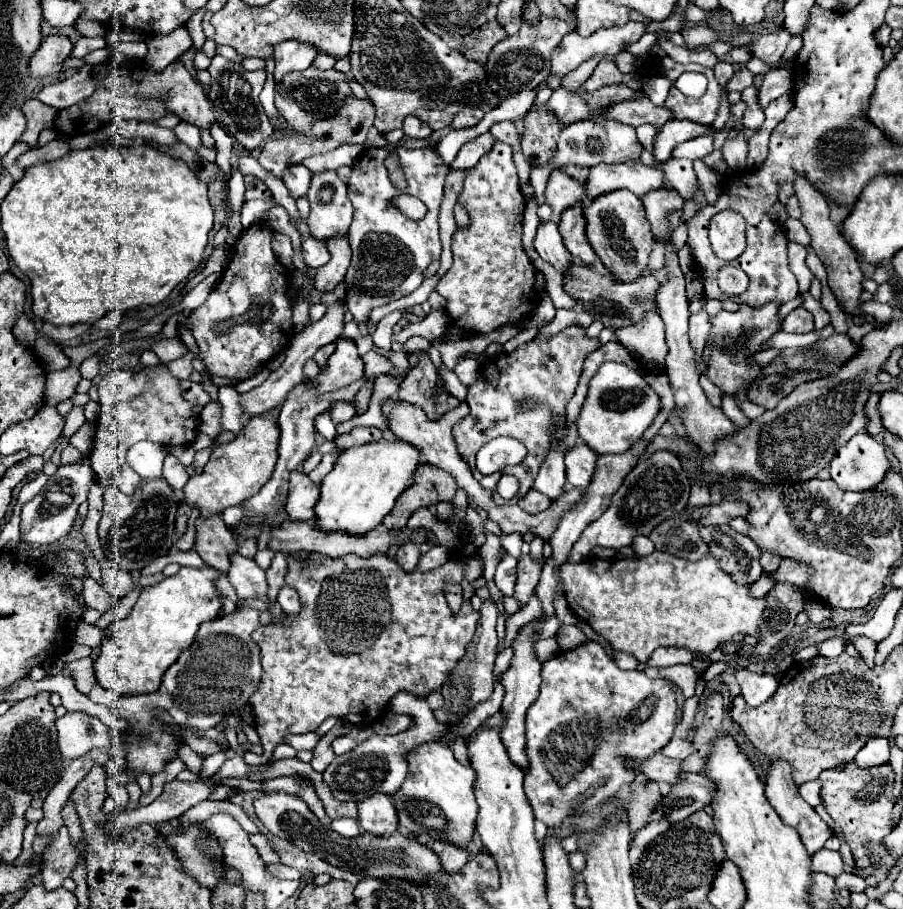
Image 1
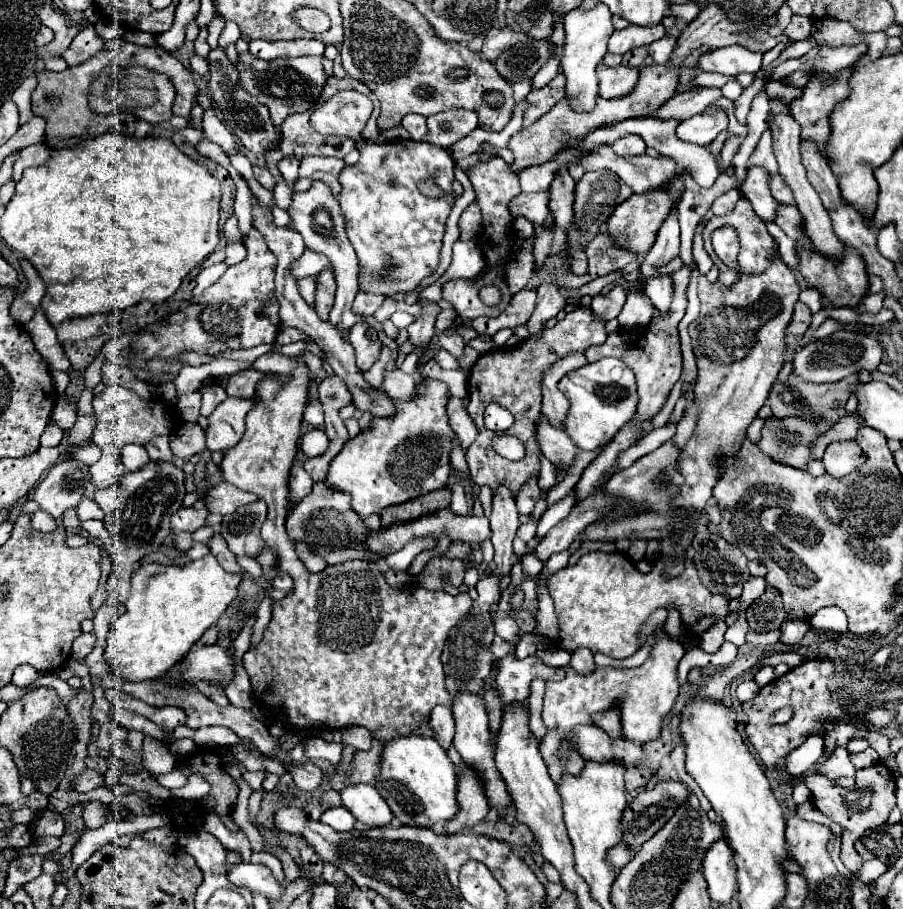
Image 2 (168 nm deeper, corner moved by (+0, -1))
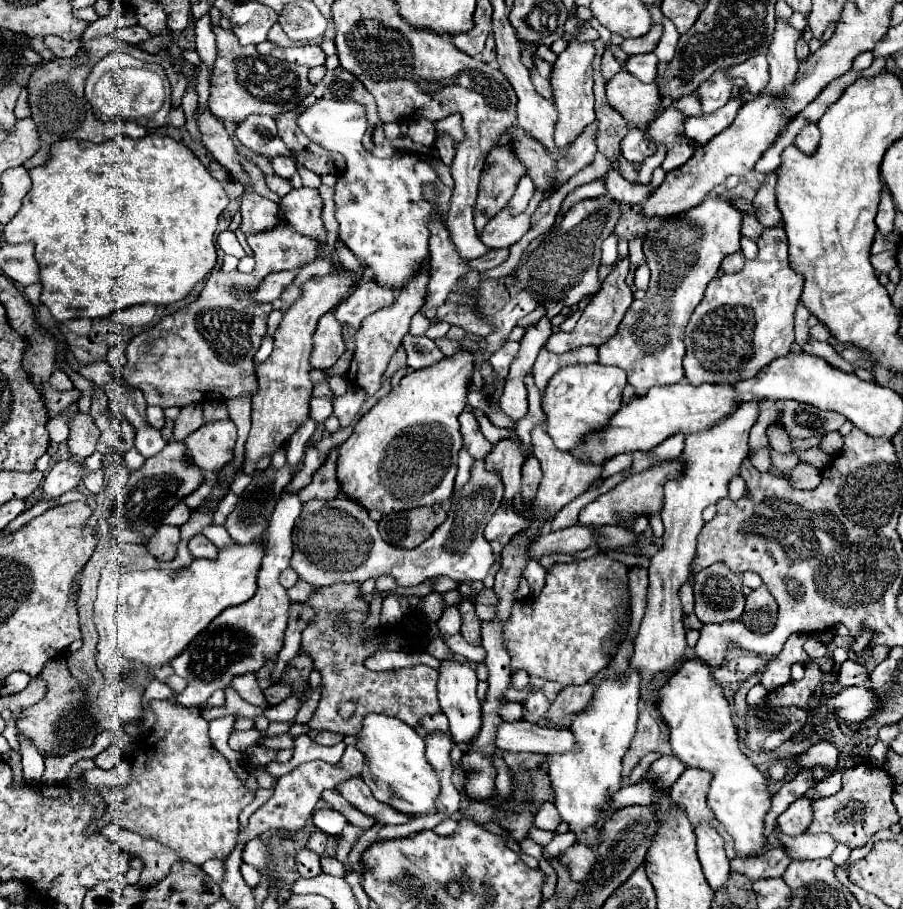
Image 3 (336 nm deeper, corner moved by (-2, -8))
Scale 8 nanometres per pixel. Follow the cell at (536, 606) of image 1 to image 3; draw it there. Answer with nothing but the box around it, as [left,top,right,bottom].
[525,691,549,723]

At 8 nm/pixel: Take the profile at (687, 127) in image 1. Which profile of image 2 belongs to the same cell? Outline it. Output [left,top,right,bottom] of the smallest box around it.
[677,112,727,146]

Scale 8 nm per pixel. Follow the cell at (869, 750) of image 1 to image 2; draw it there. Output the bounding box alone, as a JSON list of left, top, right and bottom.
[817,748,857,778]

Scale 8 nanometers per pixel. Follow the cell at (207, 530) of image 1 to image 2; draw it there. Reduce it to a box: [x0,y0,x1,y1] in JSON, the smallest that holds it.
[171,480,215,550]

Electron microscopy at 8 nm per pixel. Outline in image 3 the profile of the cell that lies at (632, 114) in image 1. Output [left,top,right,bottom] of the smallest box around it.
[699,69,733,113]

